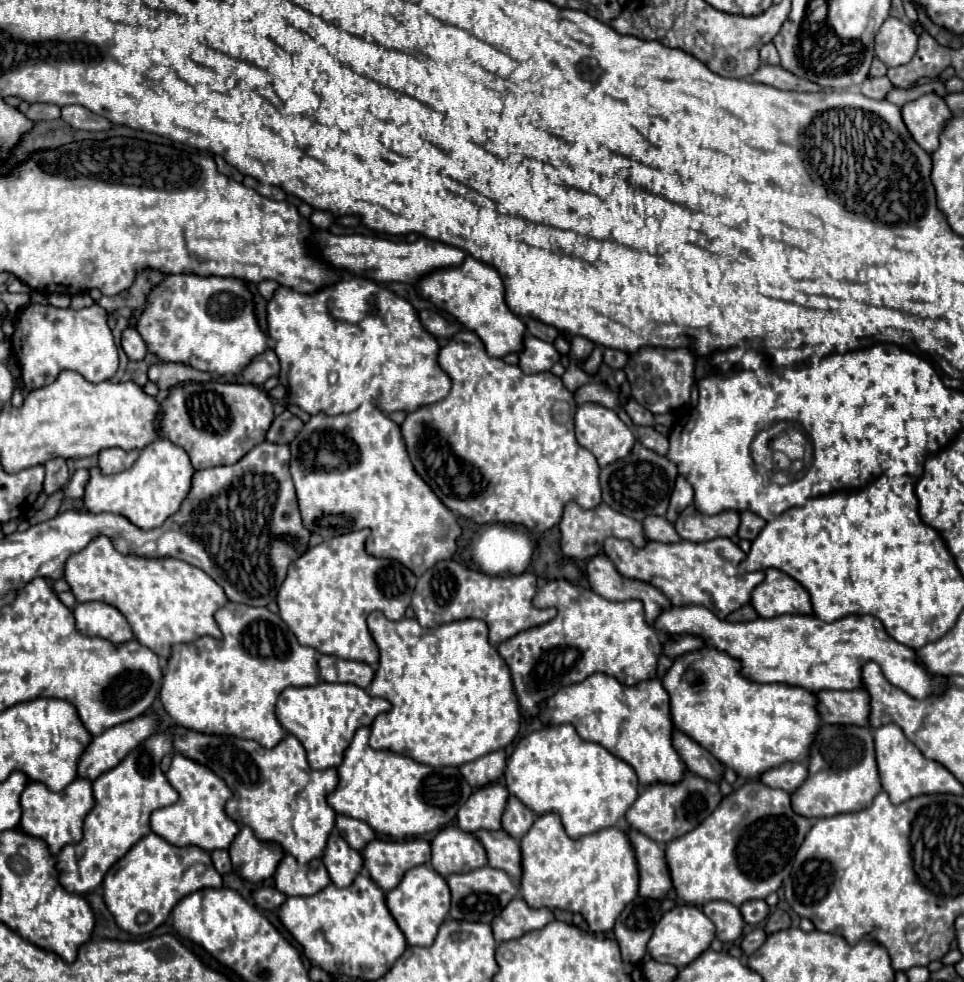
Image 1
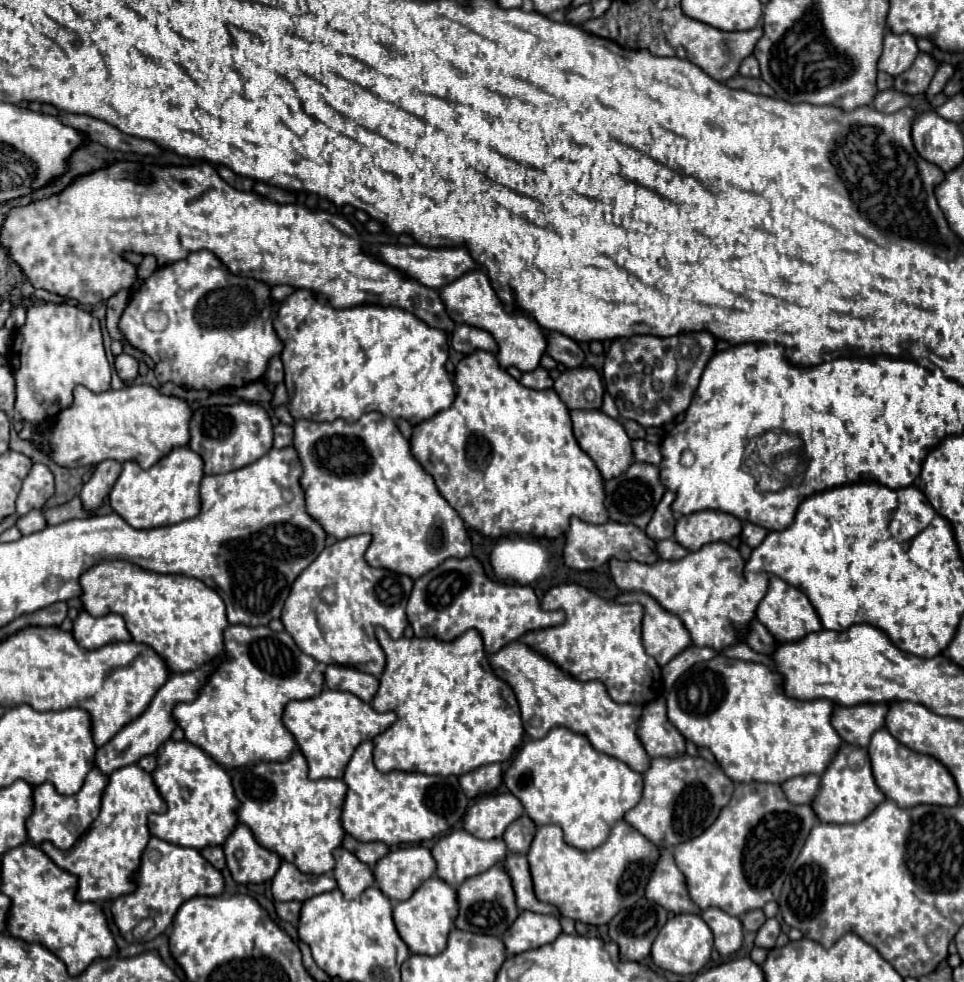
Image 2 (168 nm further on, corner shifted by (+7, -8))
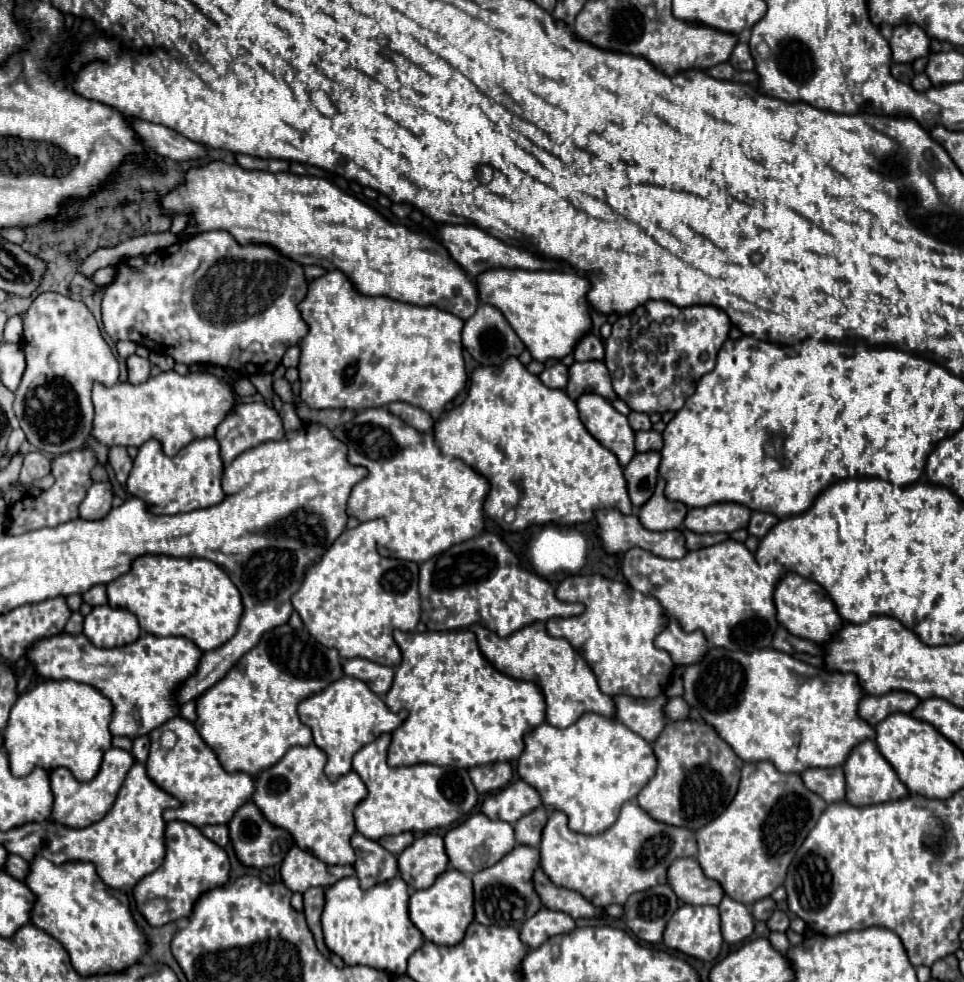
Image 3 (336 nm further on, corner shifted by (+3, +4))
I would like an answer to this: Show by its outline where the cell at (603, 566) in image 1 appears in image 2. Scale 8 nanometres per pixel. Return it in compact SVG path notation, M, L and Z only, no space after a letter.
M629 592L629 594L619 594L615 602L639 602L645 608L643 616L643 646L647 654L657 658L659 666L665 666L671 658L675 658L685 646L691 646L691 636L685 630L683 622L663 610L655 598L643 592Z

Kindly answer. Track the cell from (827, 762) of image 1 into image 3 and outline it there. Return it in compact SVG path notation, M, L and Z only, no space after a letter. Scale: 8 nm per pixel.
M871 738L859 742L851 750L851 754L847 756L847 760L843 764L843 772L845 772L845 786L847 786L845 802L849 802L853 806L869 806L869 804L877 804L877 802L889 802L893 798L901 798L901 794L907 794L907 788L901 784L895 770L881 756L877 744Z

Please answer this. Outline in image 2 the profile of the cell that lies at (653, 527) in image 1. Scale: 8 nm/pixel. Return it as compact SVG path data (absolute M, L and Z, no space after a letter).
M659 540L657 542L657 554L663 560L679 560L679 558L685 558L689 554L689 550L679 546L675 540Z

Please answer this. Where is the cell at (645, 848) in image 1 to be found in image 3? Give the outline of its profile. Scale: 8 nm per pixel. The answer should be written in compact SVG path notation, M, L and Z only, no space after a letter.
M677 858L667 868L667 884L685 904L719 904L723 898L723 888L703 876L695 858Z

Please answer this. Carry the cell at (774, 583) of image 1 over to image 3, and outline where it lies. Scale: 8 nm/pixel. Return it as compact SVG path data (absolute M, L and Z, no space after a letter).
M787 572L775 586L775 594L773 594L773 600L775 600L775 608L777 608L777 622L783 624L793 636L799 636L799 638L805 638L805 640L811 640L811 642L817 642L817 644L823 644L831 638L833 632L837 632L843 624L841 616L837 614L829 594L813 580L807 580L799 574L793 574L793 572Z

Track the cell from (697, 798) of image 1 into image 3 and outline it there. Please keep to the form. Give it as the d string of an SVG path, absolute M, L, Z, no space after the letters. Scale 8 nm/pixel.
M679 720L667 722L653 744L657 772L639 792L637 804L657 822L699 830L729 806L737 792L743 760L733 748L705 722Z

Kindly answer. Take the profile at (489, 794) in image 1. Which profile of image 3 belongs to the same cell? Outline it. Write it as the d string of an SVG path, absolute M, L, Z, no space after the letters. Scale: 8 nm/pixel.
M517 780L497 792L487 794L481 802L481 814L485 814L491 820L503 820L513 824L517 822L517 818L529 814L529 810L537 806L541 806L537 790L533 790L523 780Z

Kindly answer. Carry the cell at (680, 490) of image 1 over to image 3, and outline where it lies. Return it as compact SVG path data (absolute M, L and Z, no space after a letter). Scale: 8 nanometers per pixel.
M659 478L653 498L645 506L641 506L641 510L637 510L637 516L647 530L675 530L683 524L683 518L687 514L687 506L667 500L663 490L665 480Z

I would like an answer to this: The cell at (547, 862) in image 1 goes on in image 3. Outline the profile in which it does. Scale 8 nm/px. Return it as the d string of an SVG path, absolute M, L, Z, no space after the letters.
M625 802L617 822L603 834L587 836L567 828L567 816L553 812L541 836L541 868L555 886L579 892L595 906L625 904L633 892L667 882L667 866L673 858L695 856L697 846L691 830L665 826L645 814L635 802Z

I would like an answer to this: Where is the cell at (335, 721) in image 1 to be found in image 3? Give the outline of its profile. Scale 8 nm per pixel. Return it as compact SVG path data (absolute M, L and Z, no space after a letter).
M347 676L335 680L323 692L301 700L297 710L301 722L311 728L313 742L327 754L325 774L329 780L337 780L351 770L351 758L361 746L369 744L383 732L393 732L405 720L405 710L391 712L387 704L377 694L373 694L365 682Z

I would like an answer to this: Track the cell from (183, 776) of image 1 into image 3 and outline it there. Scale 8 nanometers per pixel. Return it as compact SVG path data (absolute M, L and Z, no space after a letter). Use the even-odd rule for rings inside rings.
M175 716L165 724L161 724L159 728L155 728L149 734L149 738L151 738L151 752L145 762L147 774L157 786L161 786L165 792L169 792L181 802L181 808L165 810L163 814L165 822L179 820L193 824L197 828L203 828L207 824L227 824L237 812L237 808L241 808L245 802L251 800L255 788L253 778L243 772L225 772L215 750L205 744L205 740L199 736L199 732L191 722L183 720L181 716ZM165 730L175 732L177 736L177 744L169 750L161 748L159 744L159 738Z

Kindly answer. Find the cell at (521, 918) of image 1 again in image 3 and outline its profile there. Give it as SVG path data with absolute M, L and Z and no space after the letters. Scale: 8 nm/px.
M541 908L533 918L523 922L519 938L527 948L537 948L549 936L565 934L565 930L573 930L573 926L575 926L575 920L569 914Z

